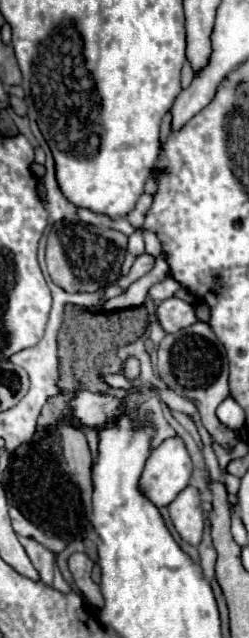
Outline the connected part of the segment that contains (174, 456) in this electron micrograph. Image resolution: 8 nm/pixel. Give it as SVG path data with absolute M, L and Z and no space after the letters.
M171 437L151 451L139 479L139 491L155 507L165 507L189 485L189 477L191 459L185 445L179 437Z

